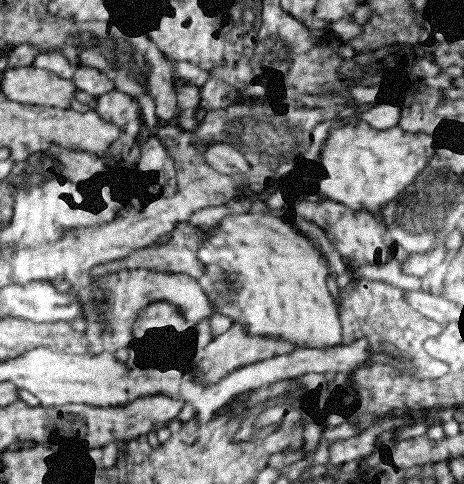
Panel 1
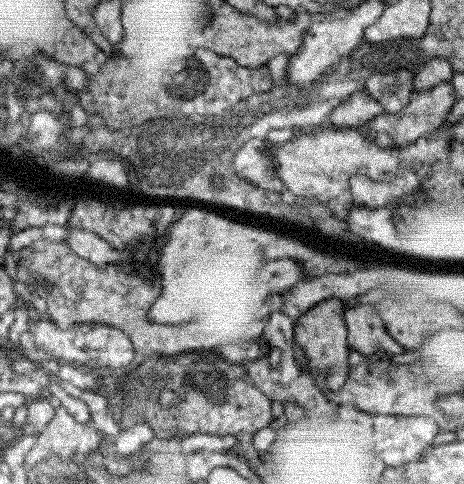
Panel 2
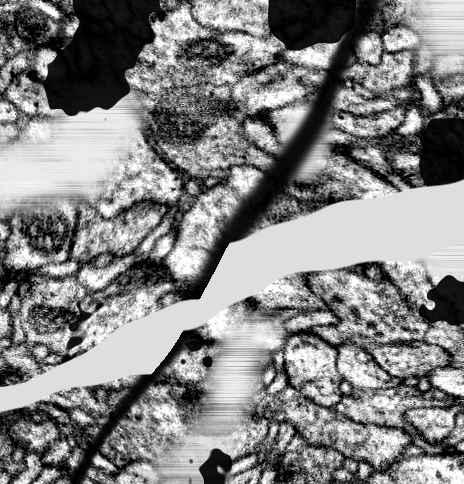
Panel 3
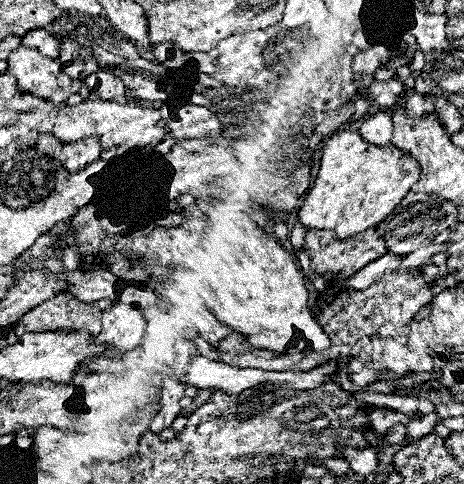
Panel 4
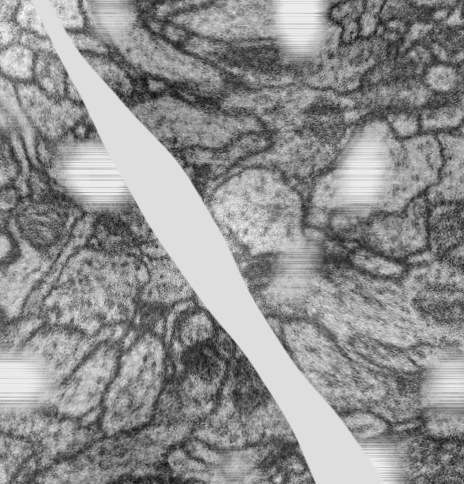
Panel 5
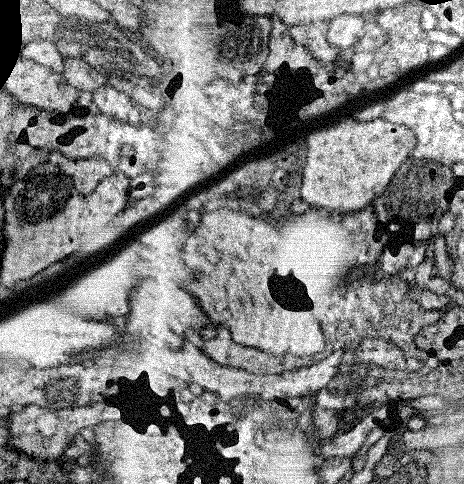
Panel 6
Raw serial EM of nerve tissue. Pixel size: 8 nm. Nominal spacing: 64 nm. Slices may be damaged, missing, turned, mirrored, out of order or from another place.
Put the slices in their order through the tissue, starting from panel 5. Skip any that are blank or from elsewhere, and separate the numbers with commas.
5, 3, 2, 4, 6, 1

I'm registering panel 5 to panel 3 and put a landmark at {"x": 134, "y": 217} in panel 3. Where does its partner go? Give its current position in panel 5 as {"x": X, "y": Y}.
{"x": 358, "y": 218}

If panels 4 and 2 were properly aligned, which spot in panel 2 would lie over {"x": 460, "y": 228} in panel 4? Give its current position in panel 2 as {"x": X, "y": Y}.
{"x": 3, "y": 195}

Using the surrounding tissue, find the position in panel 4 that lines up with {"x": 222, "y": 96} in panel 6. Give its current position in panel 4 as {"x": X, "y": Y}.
{"x": 227, "y": 60}

